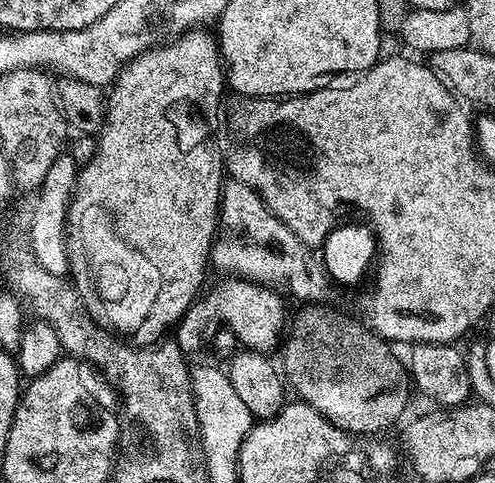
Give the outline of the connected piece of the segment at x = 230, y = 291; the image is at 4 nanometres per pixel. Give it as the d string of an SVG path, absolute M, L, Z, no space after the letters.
M223 279L220 285L215 285L211 290L208 288L194 303L187 308L185 315L180 319L177 328L174 330L174 340L177 342L184 354L191 355L194 349L199 349L203 345L203 340L214 338L215 330L226 327L237 335L240 346L256 349L259 353L270 354L271 348L280 344L285 333L285 317L283 321L283 301L274 288L266 285L258 285L255 281L241 281L238 279Z

